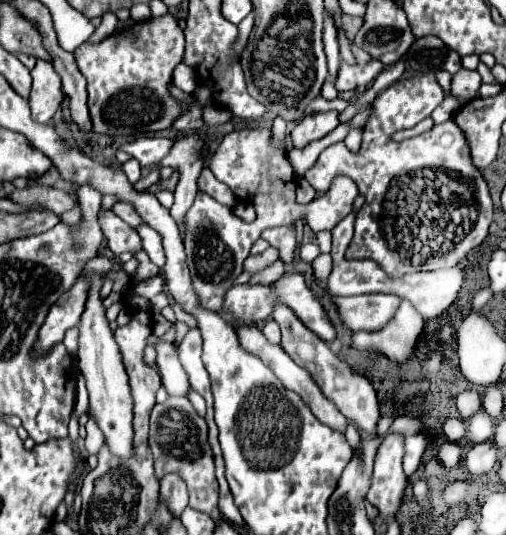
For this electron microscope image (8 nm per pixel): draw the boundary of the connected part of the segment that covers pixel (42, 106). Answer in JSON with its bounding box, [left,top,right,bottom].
[29,60,63,124]

